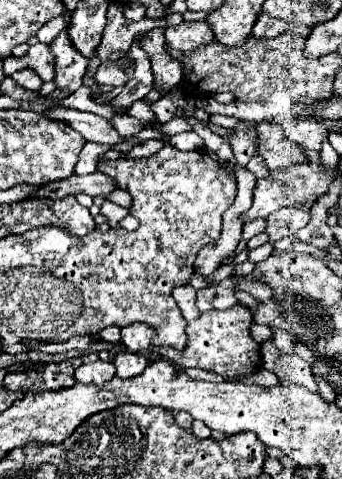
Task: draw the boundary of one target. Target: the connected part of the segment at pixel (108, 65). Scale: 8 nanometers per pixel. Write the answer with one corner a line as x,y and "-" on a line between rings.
110,59
110,61
106,61
104,65
98,67
94,79
96,79
98,85
122,87
132,77
132,69
134,69
134,63
130,63
130,67
126,71
122,71
120,67
116,67
116,59

